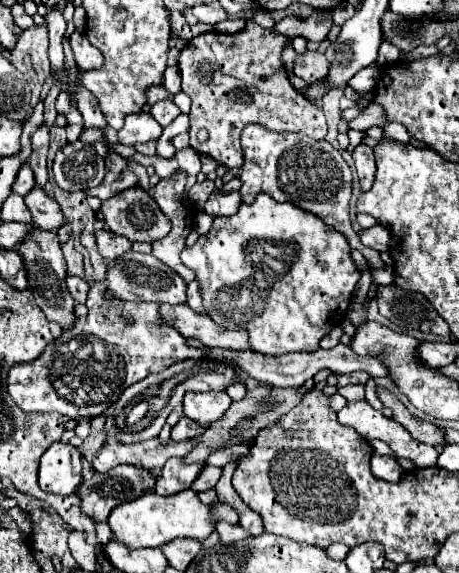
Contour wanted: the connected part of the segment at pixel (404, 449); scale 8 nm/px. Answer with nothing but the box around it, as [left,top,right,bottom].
[338,401,438,467]

